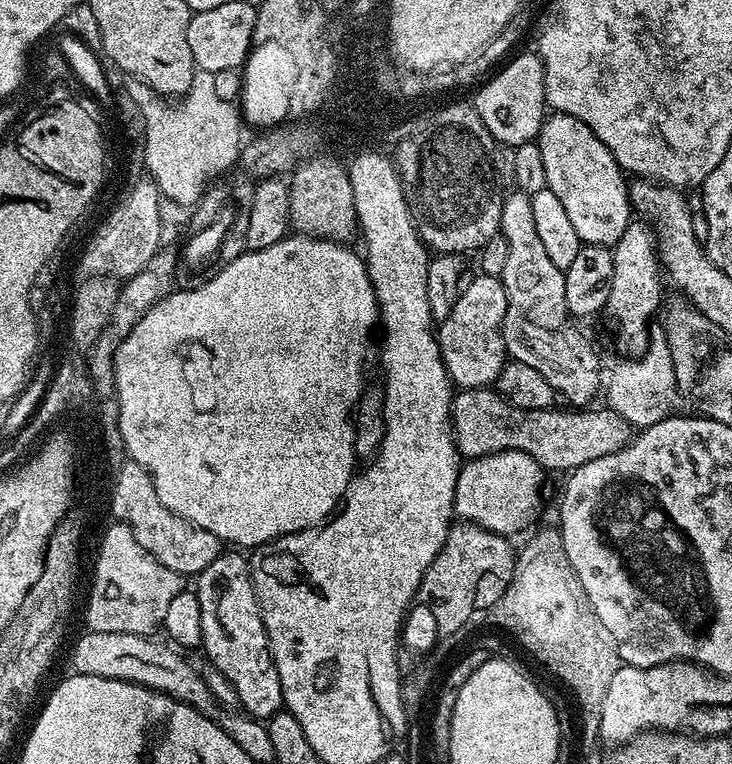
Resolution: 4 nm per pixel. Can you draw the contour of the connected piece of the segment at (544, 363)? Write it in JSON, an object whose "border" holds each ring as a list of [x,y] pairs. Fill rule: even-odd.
{"border":[[[519,190],[509,191],[502,202],[499,235],[506,238],[510,255],[503,274],[506,290],[506,318],[502,335],[507,355],[518,362],[526,362],[538,370],[550,386],[572,406],[588,406],[602,388],[600,356],[592,344],[576,329],[577,321],[566,304],[564,269],[554,266],[542,247],[530,211],[532,197]],[[592,400],[592,401],[591,401]]]}

